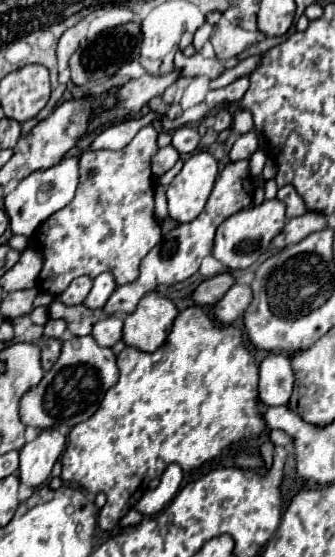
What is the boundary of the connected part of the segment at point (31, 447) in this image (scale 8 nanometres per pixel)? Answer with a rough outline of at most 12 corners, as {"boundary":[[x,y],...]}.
{"boundary":[[43,430],[21,454],[19,480],[39,488],[65,448],[65,436]]}

